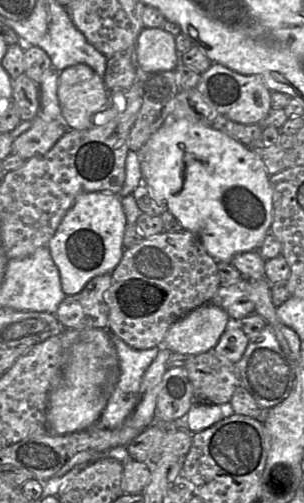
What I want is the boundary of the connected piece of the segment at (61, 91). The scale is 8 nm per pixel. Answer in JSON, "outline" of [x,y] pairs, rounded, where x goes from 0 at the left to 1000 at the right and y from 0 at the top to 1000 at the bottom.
{"outline":[[[283,127],[204,139],[188,189],[220,256],[280,258],[303,252],[309,227],[355,215],[355,183],[339,153]]]}

